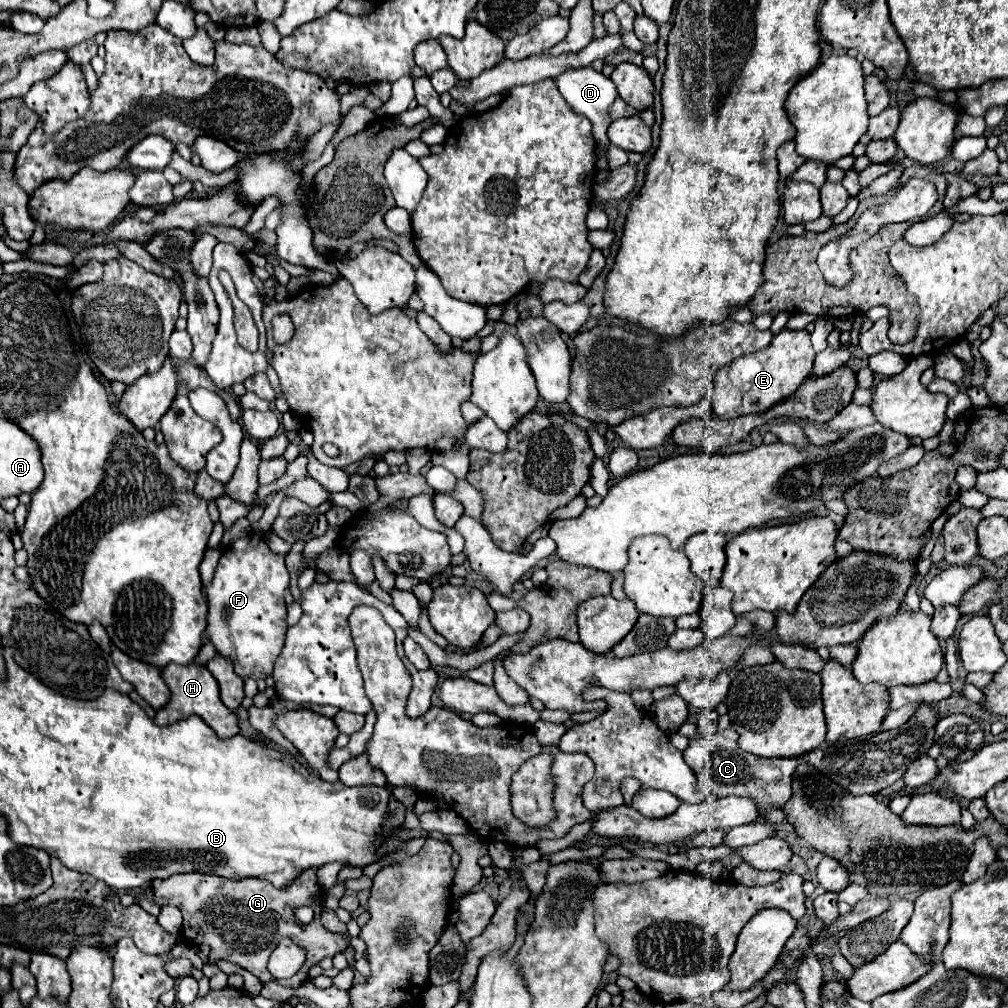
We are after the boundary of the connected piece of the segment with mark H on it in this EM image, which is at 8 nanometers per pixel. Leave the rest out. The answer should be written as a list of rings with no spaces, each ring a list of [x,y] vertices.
[[[169,664],[167,668],[163,668],[163,680],[167,682],[167,686],[171,690],[171,700],[163,710],[157,710],[155,724],[171,726],[171,724],[175,724],[179,720],[185,720],[185,718],[197,714],[197,716],[201,716],[205,720],[207,726],[211,726],[217,732],[219,738],[231,738],[231,736],[239,734],[237,716],[227,706],[223,706],[223,702],[219,698],[219,684],[205,666]]]

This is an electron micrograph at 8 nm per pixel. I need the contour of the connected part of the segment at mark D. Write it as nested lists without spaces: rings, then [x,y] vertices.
[[[585,66],[585,68],[571,68],[571,70],[565,70],[563,74],[559,74],[555,78],[555,84],[559,88],[559,92],[563,94],[563,98],[569,102],[569,106],[573,106],[575,112],[579,114],[585,114],[591,124],[593,124],[593,138],[595,138],[595,152],[597,152],[597,170],[603,172],[603,170],[609,170],[609,164],[607,164],[607,146],[609,146],[609,138],[607,138],[607,128],[611,124],[609,116],[607,116],[607,110],[609,106],[613,104],[613,100],[617,98],[617,90],[615,90],[615,84],[611,78],[607,78],[605,74],[593,70],[591,66]]]

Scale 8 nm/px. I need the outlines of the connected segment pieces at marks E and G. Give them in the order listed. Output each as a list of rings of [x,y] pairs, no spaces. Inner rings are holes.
[[[783,328],[773,336],[771,344],[755,354],[747,354],[735,358],[729,366],[723,366],[715,374],[715,390],[713,390],[713,414],[717,418],[739,418],[743,414],[765,412],[781,400],[795,394],[801,382],[809,376],[813,366],[813,346],[807,330],[787,330]]]
[[[305,870],[291,886],[281,890],[259,878],[229,880],[209,874],[175,874],[165,880],[155,878],[151,888],[155,904],[177,906],[183,912],[181,936],[187,940],[193,938],[199,944],[207,944],[211,948],[211,964],[215,964],[215,960],[235,962],[257,976],[261,982],[273,981],[273,976],[267,970],[267,958],[275,950],[277,940],[283,936],[291,938],[307,952],[307,960],[301,969],[307,973],[319,960],[333,958],[335,954],[349,948],[347,936],[325,930],[319,920],[323,910],[323,888],[315,878],[315,870]],[[299,906],[311,906],[315,910],[315,918],[309,924],[301,924],[295,918],[295,908]]]

